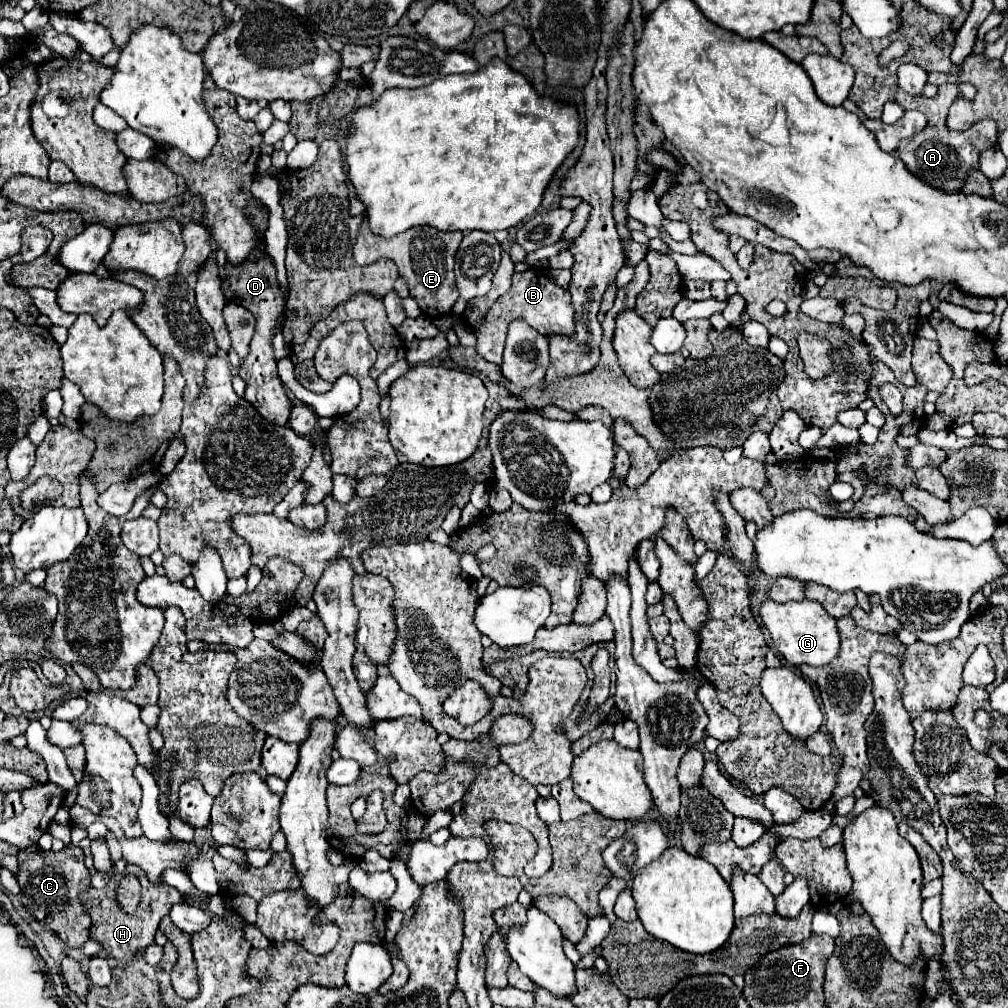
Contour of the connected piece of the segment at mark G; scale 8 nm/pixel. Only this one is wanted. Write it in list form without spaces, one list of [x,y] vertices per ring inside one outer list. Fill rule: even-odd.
[[[768,599],[760,607],[760,617],[774,641],[776,651],[796,667],[800,665],[826,667],[832,659],[840,655],[840,633],[836,627],[836,619],[832,619],[820,603],[804,599],[780,605]]]

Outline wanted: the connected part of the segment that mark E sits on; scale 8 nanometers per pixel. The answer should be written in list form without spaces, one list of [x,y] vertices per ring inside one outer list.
[[[362,217],[362,225],[356,237],[356,245],[354,245],[354,261],[358,265],[368,265],[380,257],[392,259],[398,265],[400,275],[406,277],[410,295],[420,305],[422,313],[436,319],[450,313],[458,299],[458,289],[454,281],[454,255],[458,251],[462,237],[464,235],[460,231],[450,233],[450,231],[440,231],[434,227],[412,227],[406,233],[386,239],[382,235],[372,233],[368,219]]]

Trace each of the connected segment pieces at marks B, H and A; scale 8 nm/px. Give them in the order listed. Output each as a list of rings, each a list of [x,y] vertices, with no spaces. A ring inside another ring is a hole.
[[[528,269],[526,273],[516,273],[514,275],[514,285],[510,287],[508,293],[498,297],[498,301],[490,307],[486,317],[482,319],[480,325],[476,325],[474,335],[476,335],[476,353],[482,355],[486,361],[500,363],[502,361],[502,349],[504,349],[504,331],[508,323],[514,317],[522,317],[528,321],[530,327],[534,327],[538,333],[544,337],[548,335],[564,335],[572,337],[574,335],[574,307],[570,301],[570,293],[558,285],[554,285],[548,277],[546,269]]]
[[[126,865],[124,873],[114,875],[104,889],[86,889],[86,891],[82,891],[80,901],[92,917],[90,939],[98,941],[104,947],[108,957],[112,957],[116,961],[122,961],[122,963],[130,963],[136,957],[136,953],[142,953],[154,941],[154,933],[156,933],[162,917],[168,915],[170,905],[183,901],[183,896],[174,887],[152,883],[146,877],[146,873],[142,873],[142,869],[138,869],[136,865]],[[128,875],[138,877],[138,881],[142,885],[142,899],[140,899],[138,909],[134,913],[124,913],[118,899],[116,899],[116,889],[122,883],[122,879],[128,877]]]
[[[944,83],[944,85],[940,85],[938,95],[934,99],[928,99],[924,95],[910,97],[908,93],[902,93],[902,89],[896,93],[896,103],[900,103],[904,109],[916,109],[916,111],[924,113],[926,119],[928,119],[926,127],[918,135],[902,141],[896,155],[904,161],[906,169],[914,177],[918,177],[926,185],[930,185],[934,189],[940,189],[944,193],[960,191],[964,187],[966,179],[968,179],[968,173],[978,169],[978,153],[976,153],[974,145],[968,141],[966,133],[950,131],[946,127],[946,115],[948,115],[950,105],[956,99],[972,99],[974,93],[976,93],[976,89],[970,83],[958,83],[958,85],[956,83]]]

